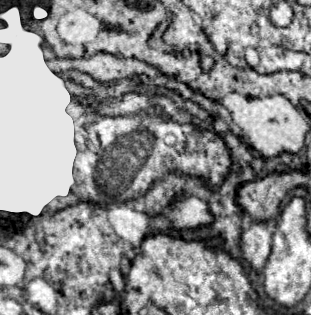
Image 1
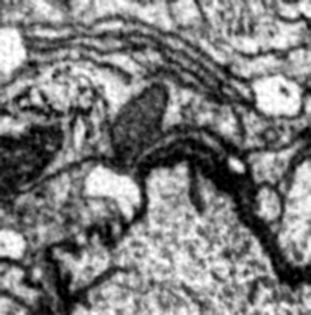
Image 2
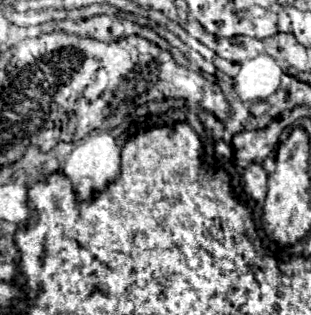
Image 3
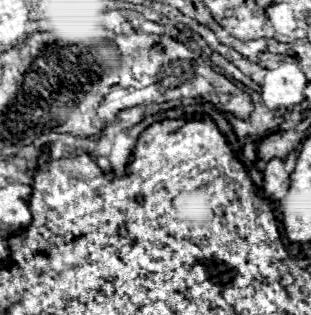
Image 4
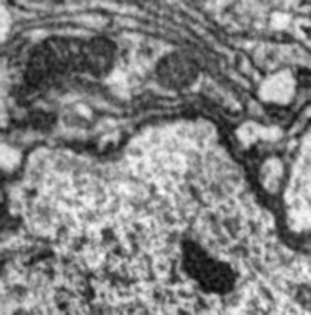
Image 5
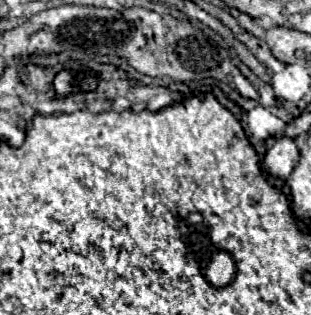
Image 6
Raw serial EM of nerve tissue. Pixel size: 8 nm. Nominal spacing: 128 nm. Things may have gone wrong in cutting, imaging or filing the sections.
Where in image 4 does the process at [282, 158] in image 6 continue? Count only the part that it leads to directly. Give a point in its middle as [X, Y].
[276, 181]

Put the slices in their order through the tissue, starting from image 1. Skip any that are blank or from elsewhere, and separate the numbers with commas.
1, 2, 3, 4, 5, 6

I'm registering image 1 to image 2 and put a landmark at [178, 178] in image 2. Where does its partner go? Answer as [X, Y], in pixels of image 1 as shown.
[173, 199]

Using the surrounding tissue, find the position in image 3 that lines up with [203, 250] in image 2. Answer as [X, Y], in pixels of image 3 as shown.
[186, 240]

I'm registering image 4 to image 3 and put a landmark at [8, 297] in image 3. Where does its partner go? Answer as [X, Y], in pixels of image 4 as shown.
[24, 305]

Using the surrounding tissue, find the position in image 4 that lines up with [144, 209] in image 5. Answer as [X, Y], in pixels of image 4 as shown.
[150, 200]

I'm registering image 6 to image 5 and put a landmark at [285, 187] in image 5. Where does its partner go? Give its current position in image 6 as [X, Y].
[292, 183]

